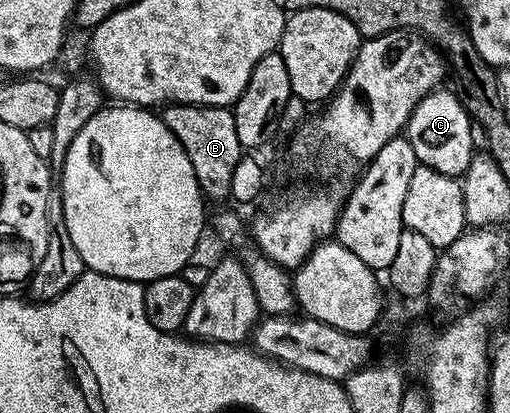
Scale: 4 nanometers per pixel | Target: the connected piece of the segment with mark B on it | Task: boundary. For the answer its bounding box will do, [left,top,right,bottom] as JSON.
[163,104,244,200]

